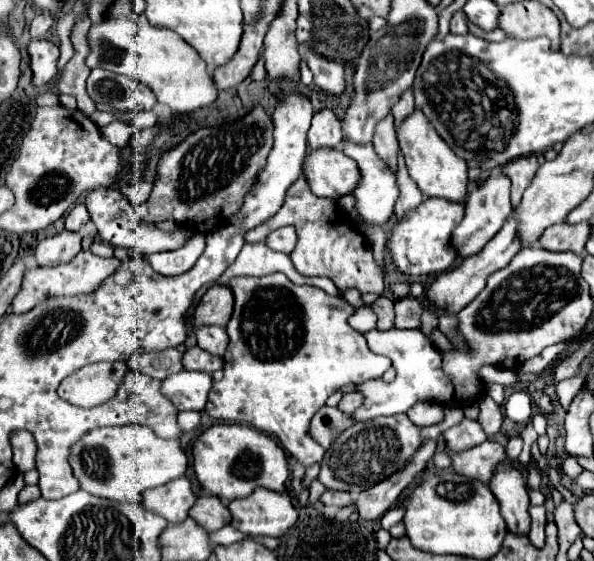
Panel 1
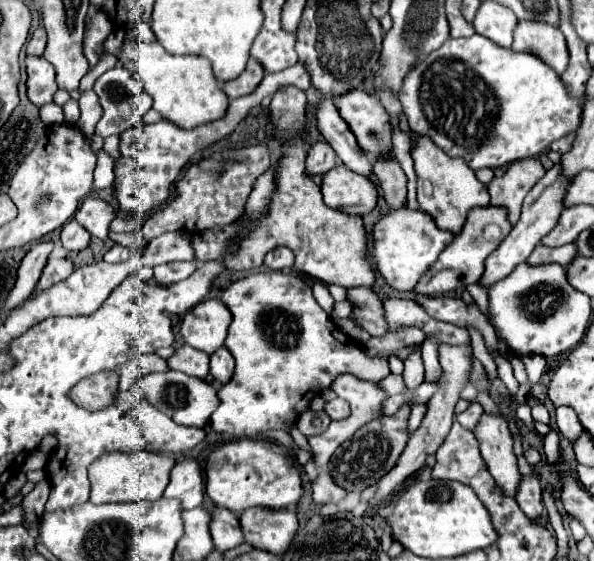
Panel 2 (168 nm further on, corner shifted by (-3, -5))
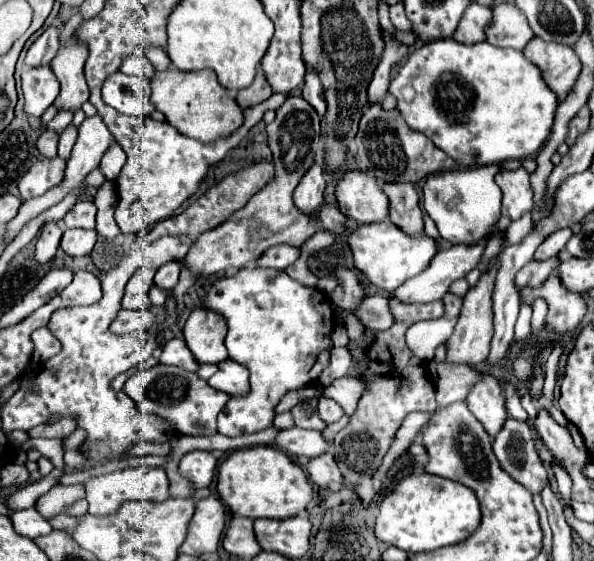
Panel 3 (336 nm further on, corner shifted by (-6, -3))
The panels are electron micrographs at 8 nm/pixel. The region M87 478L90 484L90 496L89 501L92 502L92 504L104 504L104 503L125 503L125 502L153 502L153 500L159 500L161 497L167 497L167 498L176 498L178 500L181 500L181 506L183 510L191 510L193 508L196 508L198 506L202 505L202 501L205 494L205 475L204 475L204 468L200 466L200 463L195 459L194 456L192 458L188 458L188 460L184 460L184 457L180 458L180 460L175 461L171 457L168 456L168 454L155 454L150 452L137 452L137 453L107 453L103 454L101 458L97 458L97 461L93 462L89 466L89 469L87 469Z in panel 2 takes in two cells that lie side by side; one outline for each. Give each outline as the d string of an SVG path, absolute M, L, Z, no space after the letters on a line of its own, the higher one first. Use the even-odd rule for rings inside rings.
M150 452L107 453L93 462L87 469L90 484L89 501L92 504L153 502L163 497L169 484L172 467L177 463L168 454Z
M194 456L188 460L180 458L172 467L163 497L181 500L183 510L191 510L202 505L204 494L204 468Z

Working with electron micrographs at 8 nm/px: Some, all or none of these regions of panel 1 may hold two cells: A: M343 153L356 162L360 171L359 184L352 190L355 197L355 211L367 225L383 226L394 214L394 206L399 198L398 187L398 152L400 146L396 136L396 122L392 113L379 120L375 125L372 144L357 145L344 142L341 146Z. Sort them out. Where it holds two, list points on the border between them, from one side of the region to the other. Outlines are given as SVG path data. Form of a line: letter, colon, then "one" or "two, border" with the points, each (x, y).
A: two, border (372, 144), (376, 154), (389, 167), (395, 170)

